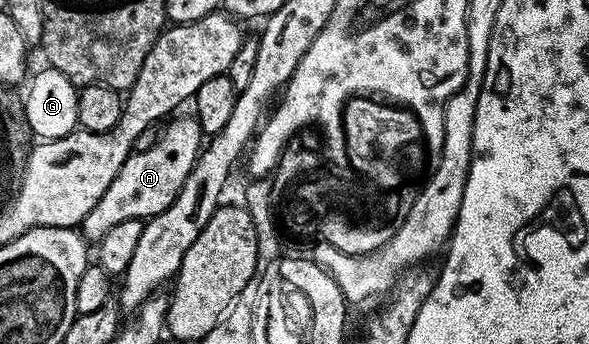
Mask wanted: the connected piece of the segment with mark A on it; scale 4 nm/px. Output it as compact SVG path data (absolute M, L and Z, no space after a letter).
M196 117L176 118L164 123L165 131L163 128L158 133L151 148L130 154L119 168L115 180L108 185L107 192L103 193L95 208L82 220L79 229L90 243L100 242L103 236L107 236L107 232L111 232L111 228L115 228L115 224L123 224L123 220L154 218L172 204L175 196L179 196L197 162L197 155L203 149L203 135Z

